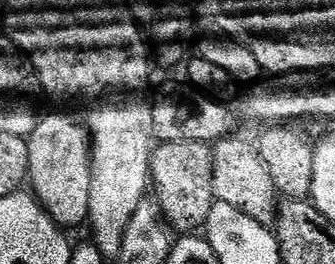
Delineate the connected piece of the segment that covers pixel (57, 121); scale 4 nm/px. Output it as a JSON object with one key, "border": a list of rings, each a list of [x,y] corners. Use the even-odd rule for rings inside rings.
{"border":[[[64,113],[41,116],[28,143],[28,181],[31,192],[54,224],[65,231],[83,226],[90,207],[90,167],[92,138],[83,124]]]}

